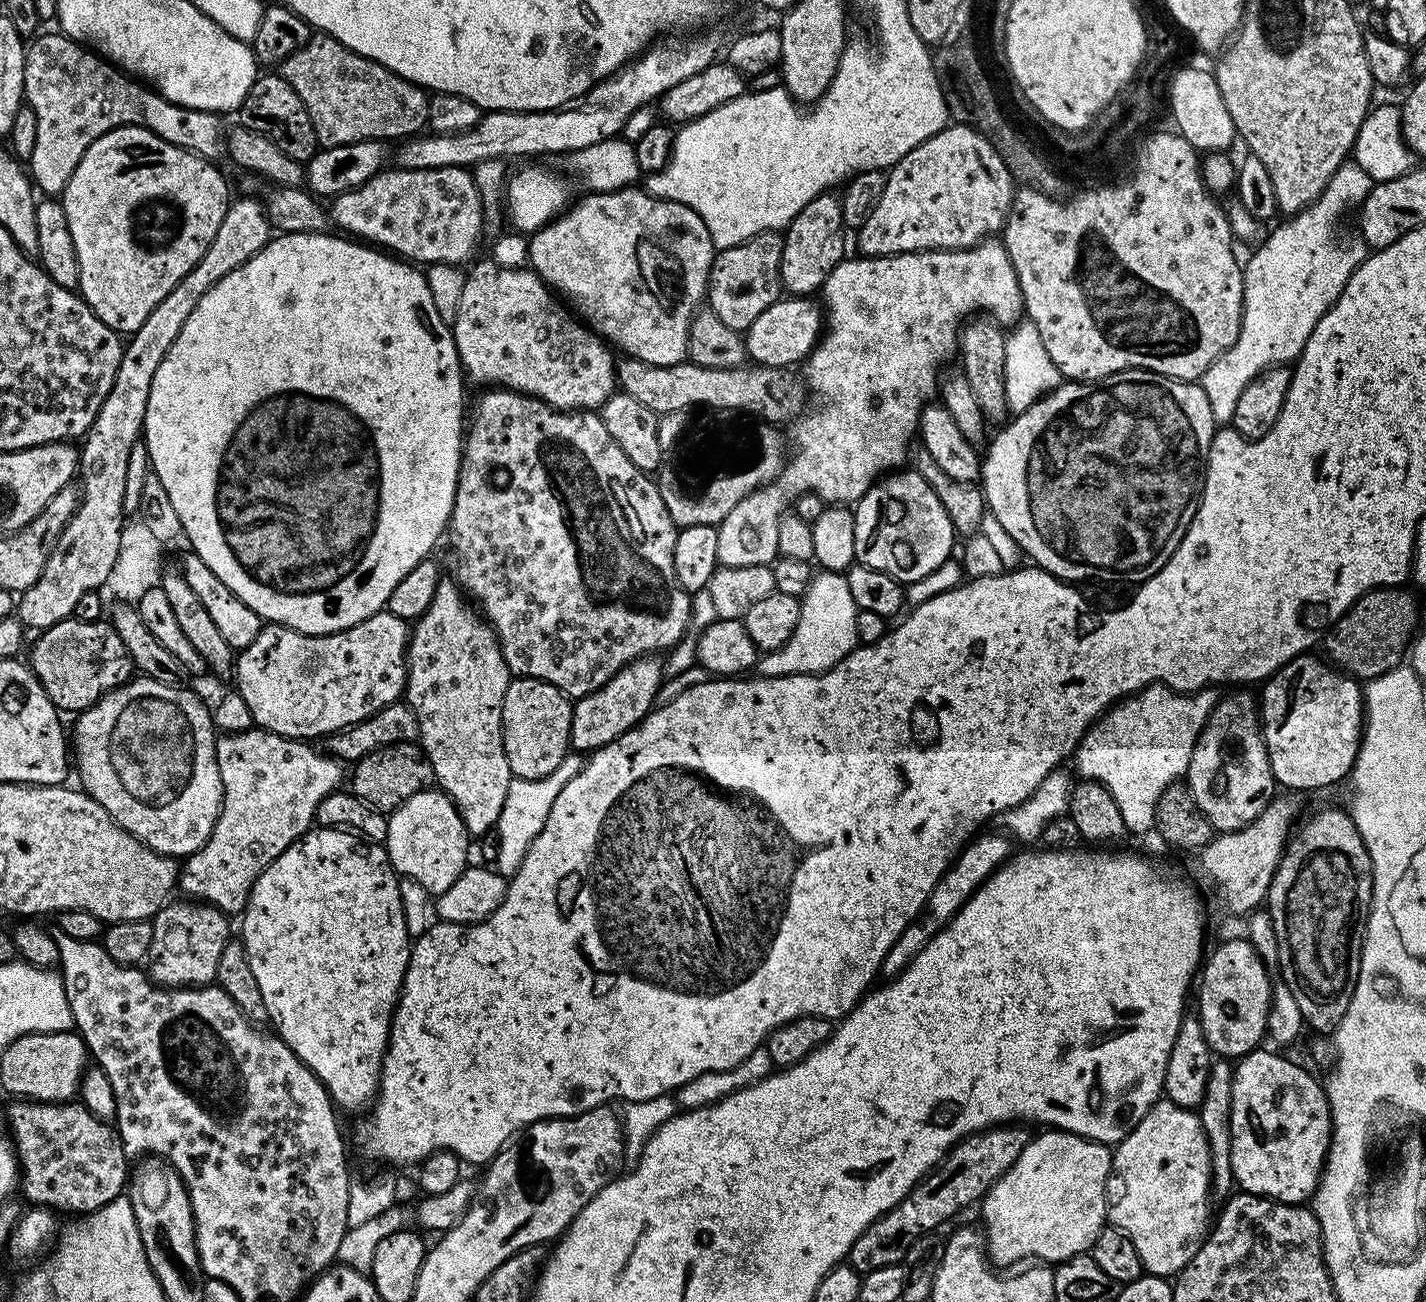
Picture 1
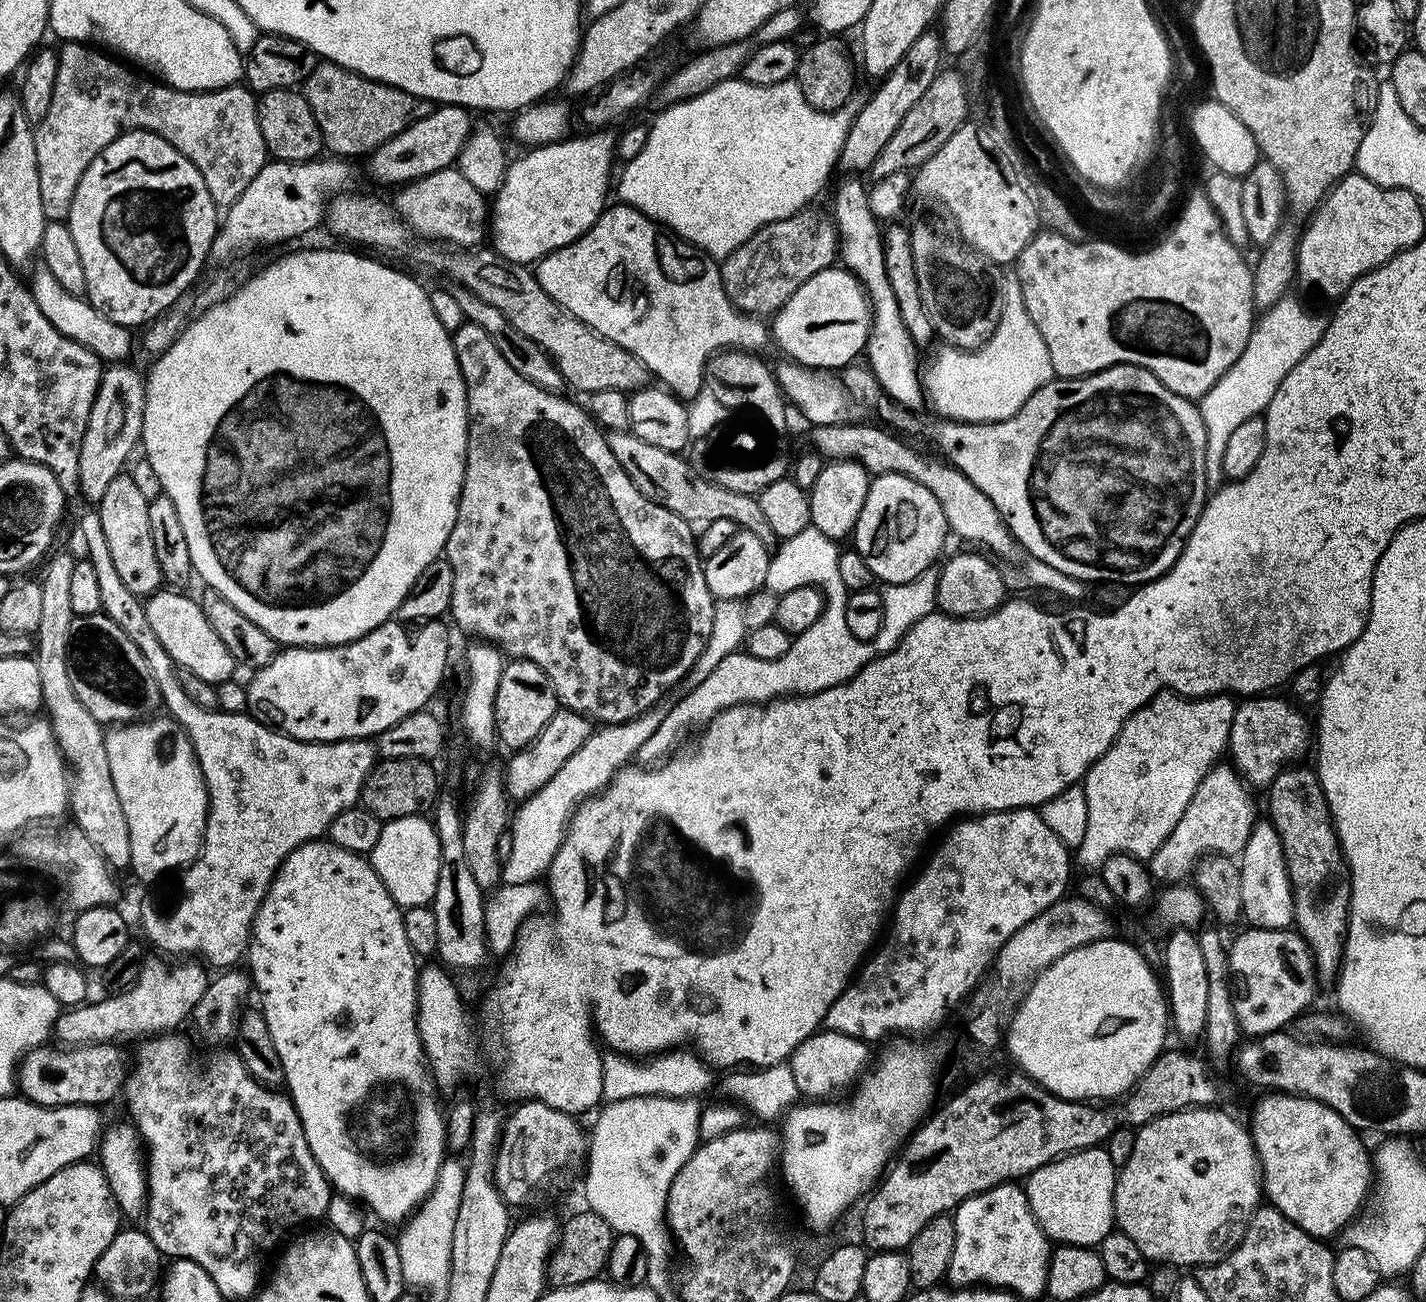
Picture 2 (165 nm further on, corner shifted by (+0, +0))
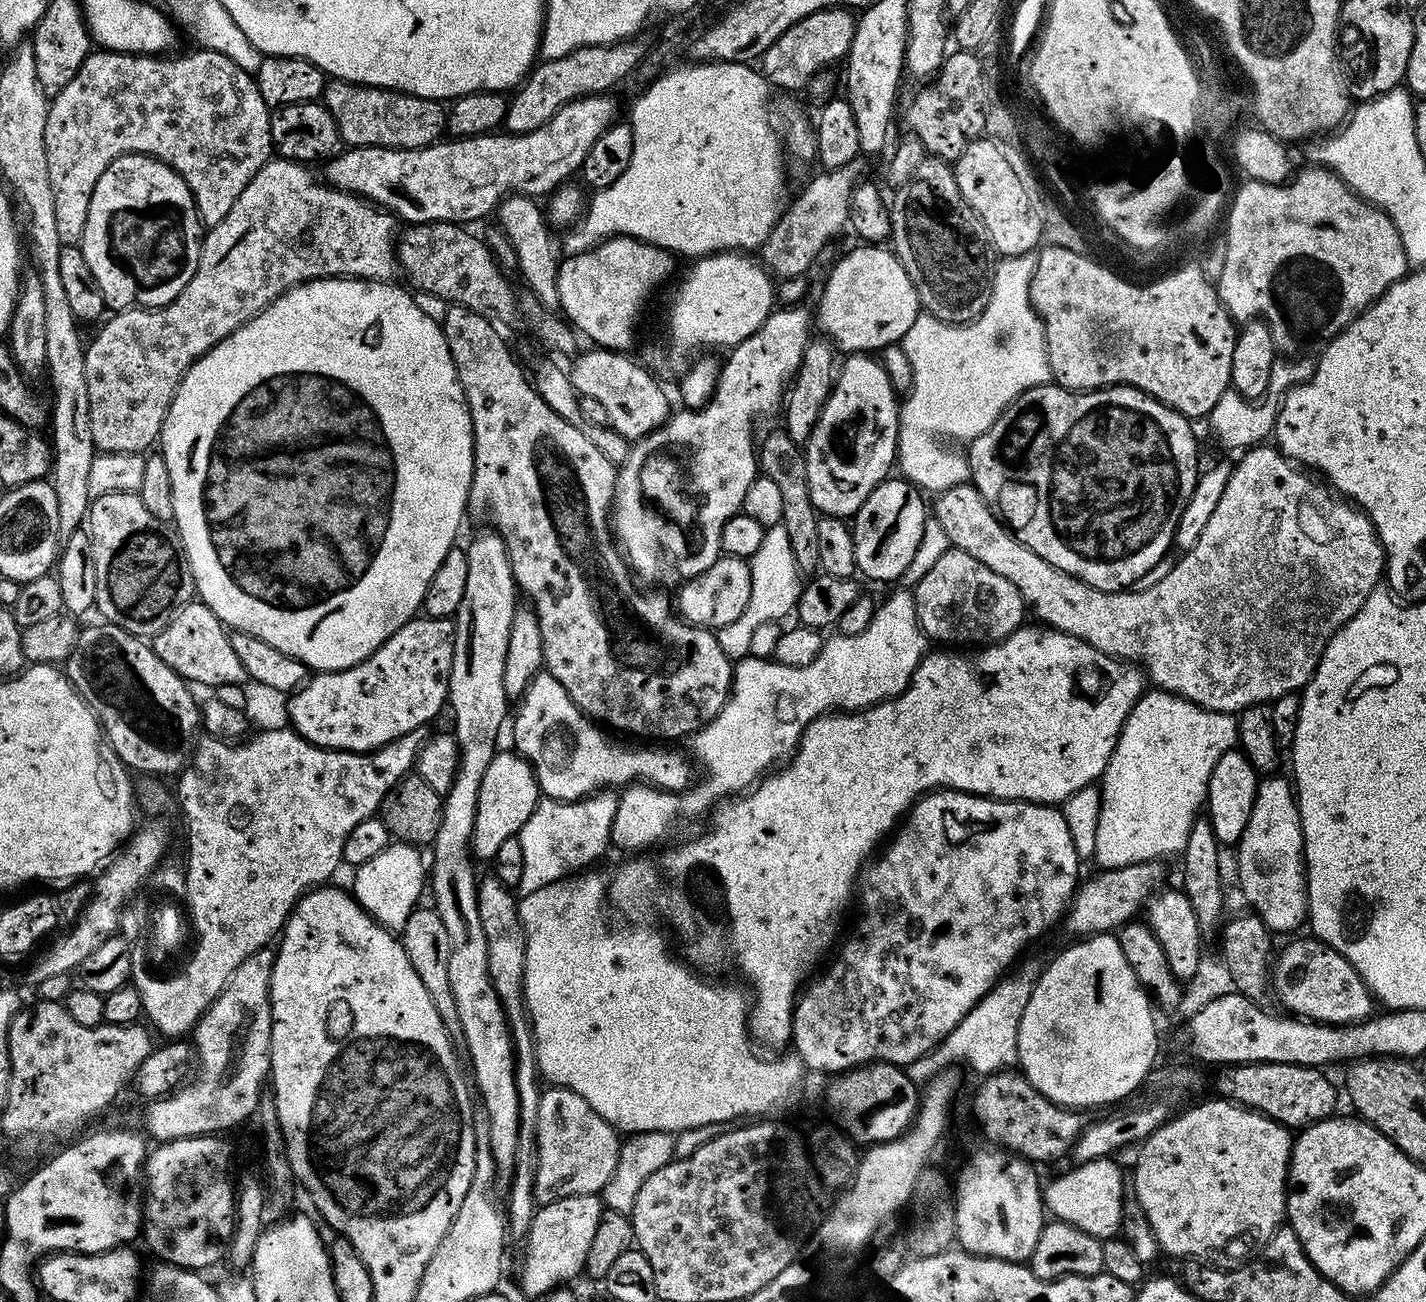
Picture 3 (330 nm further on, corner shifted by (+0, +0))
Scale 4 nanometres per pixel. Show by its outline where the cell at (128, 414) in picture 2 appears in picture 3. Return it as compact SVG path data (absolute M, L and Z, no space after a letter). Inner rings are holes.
M273 158L267 160L250 178L250 186L238 194L238 202L230 206L230 214L218 222L218 226L208 228L203 233L200 241L200 257L198 258L198 270L194 270L194 278L182 286L182 294L174 298L167 306L157 309L121 309L112 314L112 318L107 317L102 323L102 328L97 332L93 340L90 340L85 347L84 357L86 358L86 388L90 397L90 430L91 437L97 451L100 452L138 452L143 453L151 443L154 444L164 426L165 414L168 412L169 404L173 394L176 392L177 385L181 378L188 373L188 368L200 356L204 356L218 342L222 342L234 330L247 322L253 320L261 310L270 306L279 298L283 292L288 292L291 288L296 288L299 284L305 284L308 280L325 280L331 276L350 276L357 280L387 280L391 281L395 272L398 272L398 261L394 247L394 232L392 227L398 224L397 217L387 210L381 210L370 200L364 200L352 192L343 192L332 187L325 182L319 175L312 173L313 169L309 165L298 160L285 160L283 158Z

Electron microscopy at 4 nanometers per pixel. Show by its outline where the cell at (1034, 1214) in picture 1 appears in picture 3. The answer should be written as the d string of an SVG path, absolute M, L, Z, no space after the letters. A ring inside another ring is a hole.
M1112 1158L1086 1160L1072 1166L1076 1168L1070 1169L1069 1172L1054 1177L1049 1184L1047 1181L1043 1189L1045 1209L1055 1219L1070 1226L1078 1226L1078 1230L1086 1230L1086 1234L1094 1234L1100 1240L1115 1237L1120 1230L1126 1189L1124 1176L1114 1161Z

